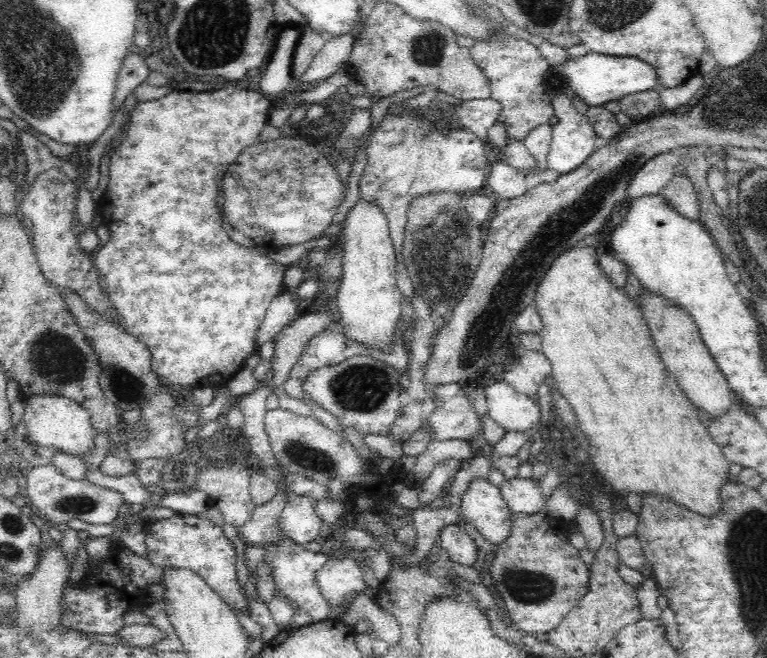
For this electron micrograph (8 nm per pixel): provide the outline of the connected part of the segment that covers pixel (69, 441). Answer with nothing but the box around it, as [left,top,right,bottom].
[21,394,96,459]

